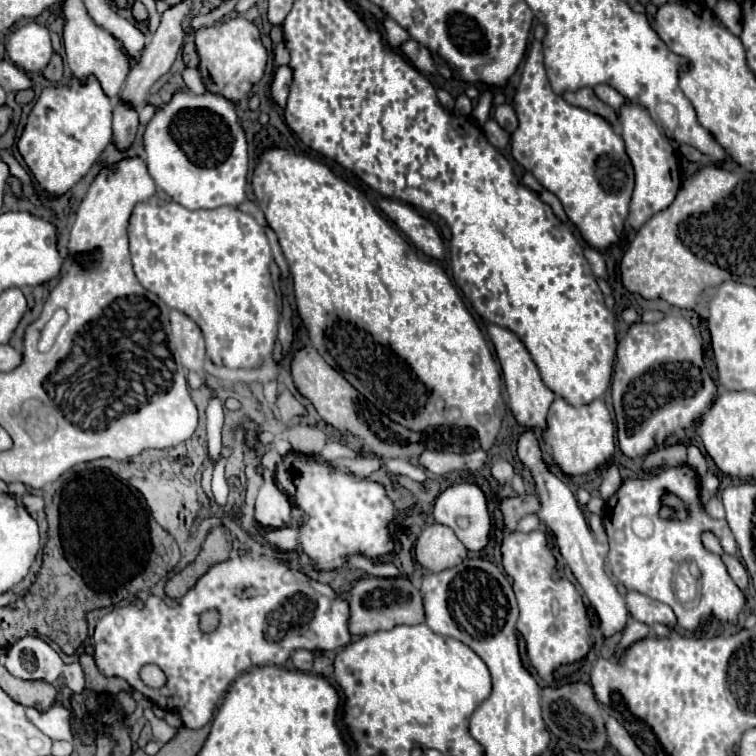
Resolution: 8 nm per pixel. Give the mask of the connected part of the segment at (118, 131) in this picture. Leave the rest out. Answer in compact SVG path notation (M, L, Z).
M115 102L115 114L113 114L113 144L117 150L127 150L135 138L139 126L137 110L131 110L129 106Z

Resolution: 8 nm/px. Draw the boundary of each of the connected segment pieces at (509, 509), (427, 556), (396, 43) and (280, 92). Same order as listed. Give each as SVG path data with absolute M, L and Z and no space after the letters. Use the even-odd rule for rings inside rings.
M531 494L513 496L513 498L507 498L503 502L501 510L503 510L503 516L505 516L507 532L511 532L511 530L515 530L517 520L521 520L523 516L539 510L539 498L537 496L531 496Z
M431 524L415 542L415 558L423 568L441 572L463 562L467 558L467 548L459 542L459 538L455 538L449 526Z
M389 17L384 21L383 26L386 30L387 44L390 48L398 49L402 43L410 39L409 34Z
M279 66L275 70L273 82L271 82L271 98L283 108L287 102L287 92L291 84L291 68L289 66Z

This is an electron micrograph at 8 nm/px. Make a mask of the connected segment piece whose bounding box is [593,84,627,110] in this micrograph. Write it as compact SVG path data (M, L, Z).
M599 84L599 86L595 86L593 90L595 90L595 94L599 96L599 100L603 100L605 104L609 104L609 106L615 108L615 110L619 110L619 108L627 102L615 88L611 88L611 86L607 86L607 84Z

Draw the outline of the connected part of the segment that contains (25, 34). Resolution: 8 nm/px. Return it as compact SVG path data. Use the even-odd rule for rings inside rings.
M35 22L15 28L7 40L7 58L25 72L43 70L53 54L49 30Z

